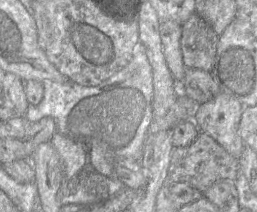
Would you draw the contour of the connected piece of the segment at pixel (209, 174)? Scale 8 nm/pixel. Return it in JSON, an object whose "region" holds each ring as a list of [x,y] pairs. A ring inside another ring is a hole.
{"region":[[[200,132],[189,146],[173,148],[168,168],[168,180],[171,183],[187,183],[204,193],[218,181],[235,181],[239,172],[238,160],[232,157],[211,136]]]}

